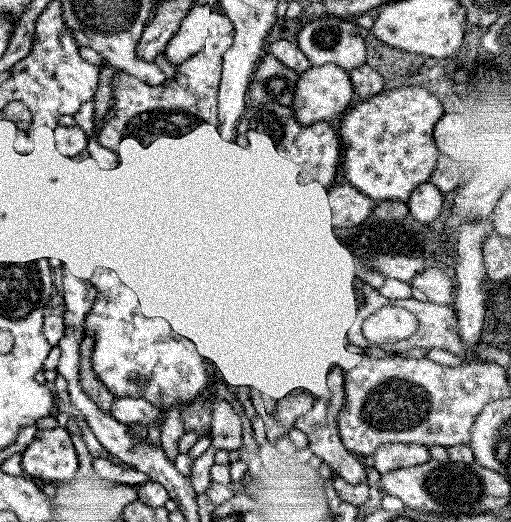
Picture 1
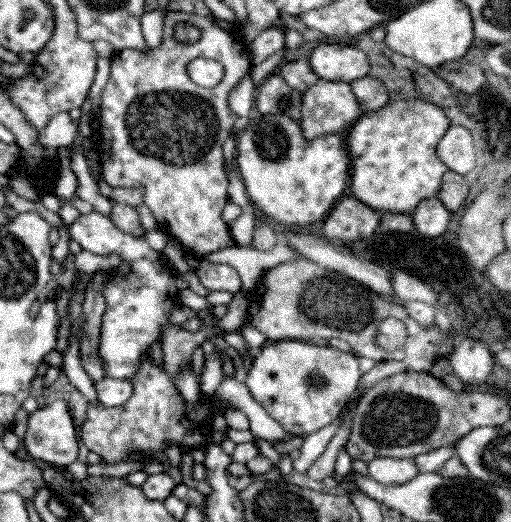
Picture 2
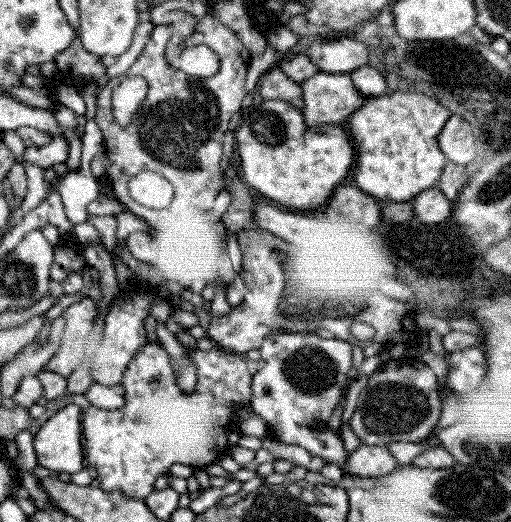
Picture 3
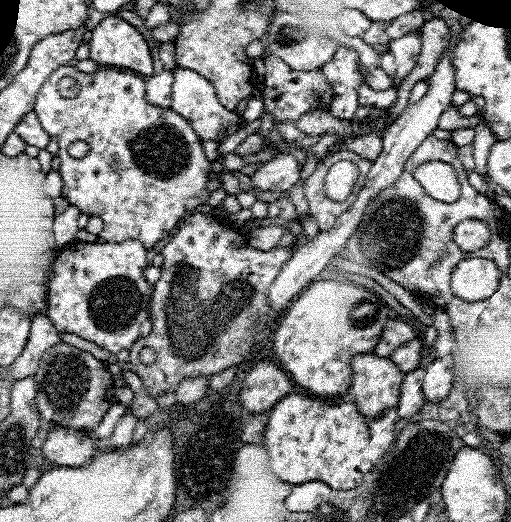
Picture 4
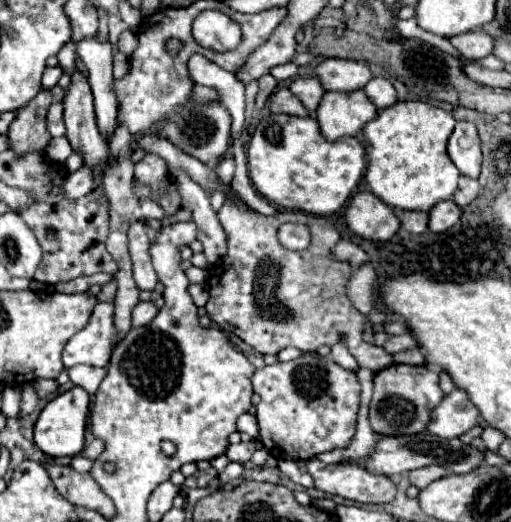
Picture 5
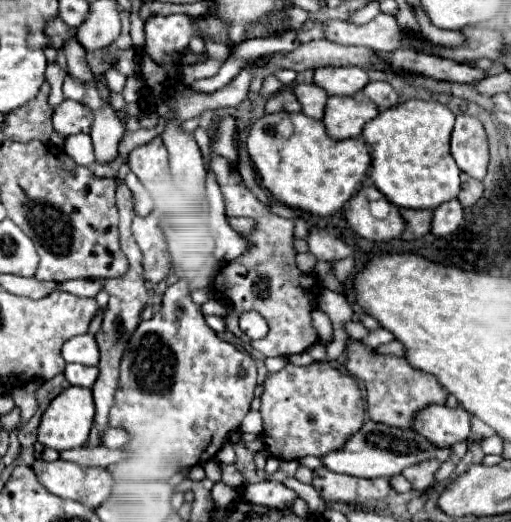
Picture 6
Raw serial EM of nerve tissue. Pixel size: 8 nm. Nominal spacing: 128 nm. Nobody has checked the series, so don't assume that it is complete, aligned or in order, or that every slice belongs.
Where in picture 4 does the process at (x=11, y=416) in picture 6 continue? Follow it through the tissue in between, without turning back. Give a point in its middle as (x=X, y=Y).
(x=168, y=31)

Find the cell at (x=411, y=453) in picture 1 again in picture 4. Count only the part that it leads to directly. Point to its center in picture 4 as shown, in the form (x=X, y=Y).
(x=9, y=329)

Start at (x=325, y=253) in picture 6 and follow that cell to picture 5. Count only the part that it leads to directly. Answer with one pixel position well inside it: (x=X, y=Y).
(x=346, y=252)

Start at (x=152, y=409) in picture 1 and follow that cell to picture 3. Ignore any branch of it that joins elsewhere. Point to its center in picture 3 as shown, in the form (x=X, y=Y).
(x=112, y=398)

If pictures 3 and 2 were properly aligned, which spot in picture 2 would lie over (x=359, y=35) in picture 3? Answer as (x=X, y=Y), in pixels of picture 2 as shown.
(x=363, y=46)

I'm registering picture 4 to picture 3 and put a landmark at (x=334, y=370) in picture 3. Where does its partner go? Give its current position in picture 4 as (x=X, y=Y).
(x=110, y=329)

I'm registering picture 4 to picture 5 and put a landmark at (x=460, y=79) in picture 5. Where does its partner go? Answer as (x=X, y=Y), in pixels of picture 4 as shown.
(x=405, y=486)

